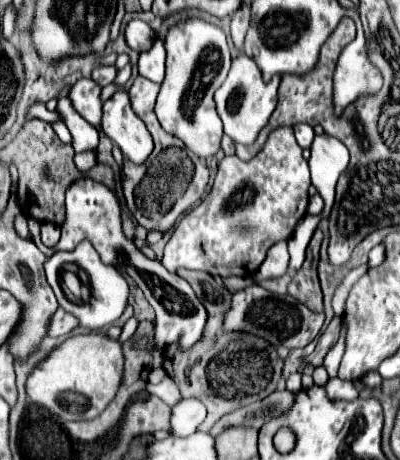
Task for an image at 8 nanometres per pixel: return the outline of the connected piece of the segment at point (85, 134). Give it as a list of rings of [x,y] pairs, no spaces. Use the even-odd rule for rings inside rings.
[[[67,96],[57,100],[57,112],[61,116],[61,120],[65,122],[65,126],[69,128],[71,136],[73,136],[73,150],[75,152],[85,152],[85,150],[95,150],[97,142],[99,142],[99,134],[97,128],[91,126],[87,120],[83,120],[75,108],[71,106],[71,100]]]

